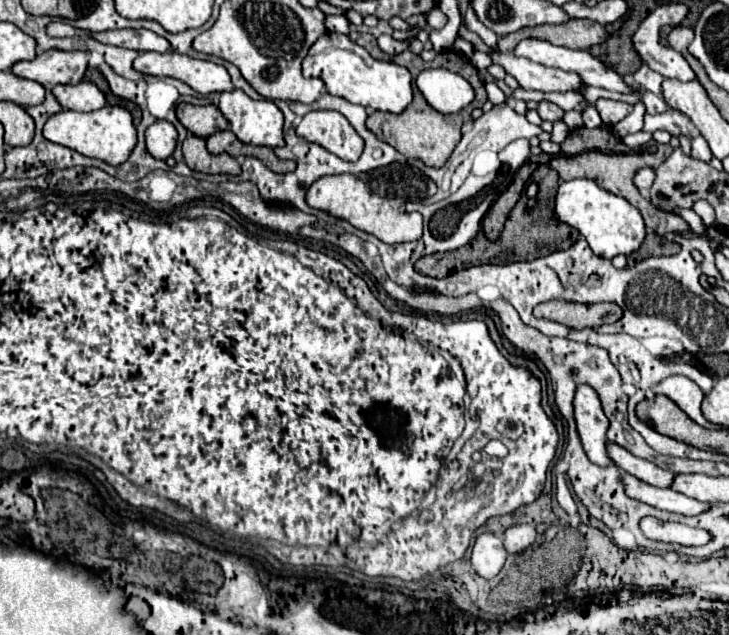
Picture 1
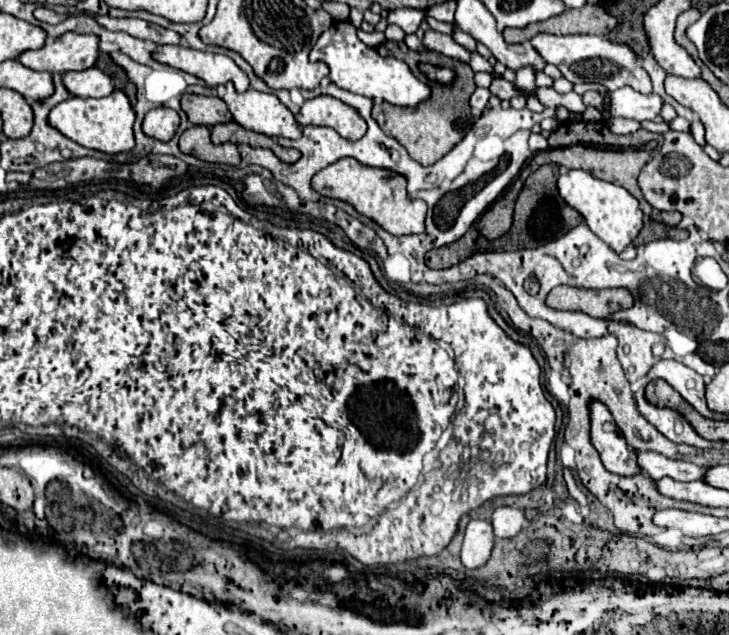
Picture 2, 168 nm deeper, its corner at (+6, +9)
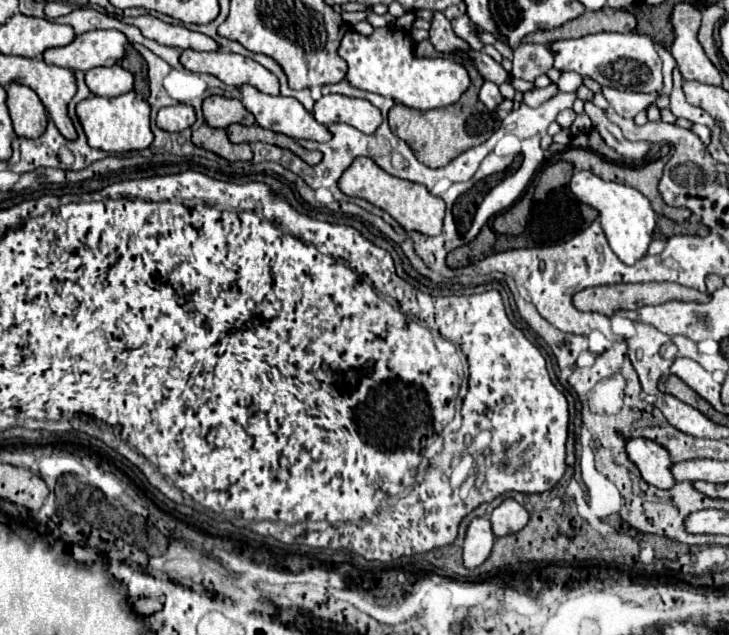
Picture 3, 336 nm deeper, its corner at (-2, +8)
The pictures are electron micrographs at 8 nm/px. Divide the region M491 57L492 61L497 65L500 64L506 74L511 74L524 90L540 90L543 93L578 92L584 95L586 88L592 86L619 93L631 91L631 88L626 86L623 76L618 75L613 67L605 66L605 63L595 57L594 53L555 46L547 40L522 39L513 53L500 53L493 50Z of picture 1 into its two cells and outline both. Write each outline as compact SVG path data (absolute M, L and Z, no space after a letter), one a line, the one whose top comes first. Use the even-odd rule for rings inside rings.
M526 38L520 40L518 45L513 50L514 56L528 58L531 62L542 64L542 66L559 68L566 72L574 72L578 74L584 81L587 87L600 87L605 90L610 90L619 93L629 93L631 88L626 86L623 76L618 75L613 67L605 66L601 59L595 57L594 53L584 50L571 50L563 46L555 46L547 40L537 40L536 38Z
M493 50L491 57L492 61L497 65L500 64L506 74L511 74L524 90L540 90L543 93L578 92L583 95L586 91L586 84L574 72L542 66L531 62L528 58L514 56L514 53Z

